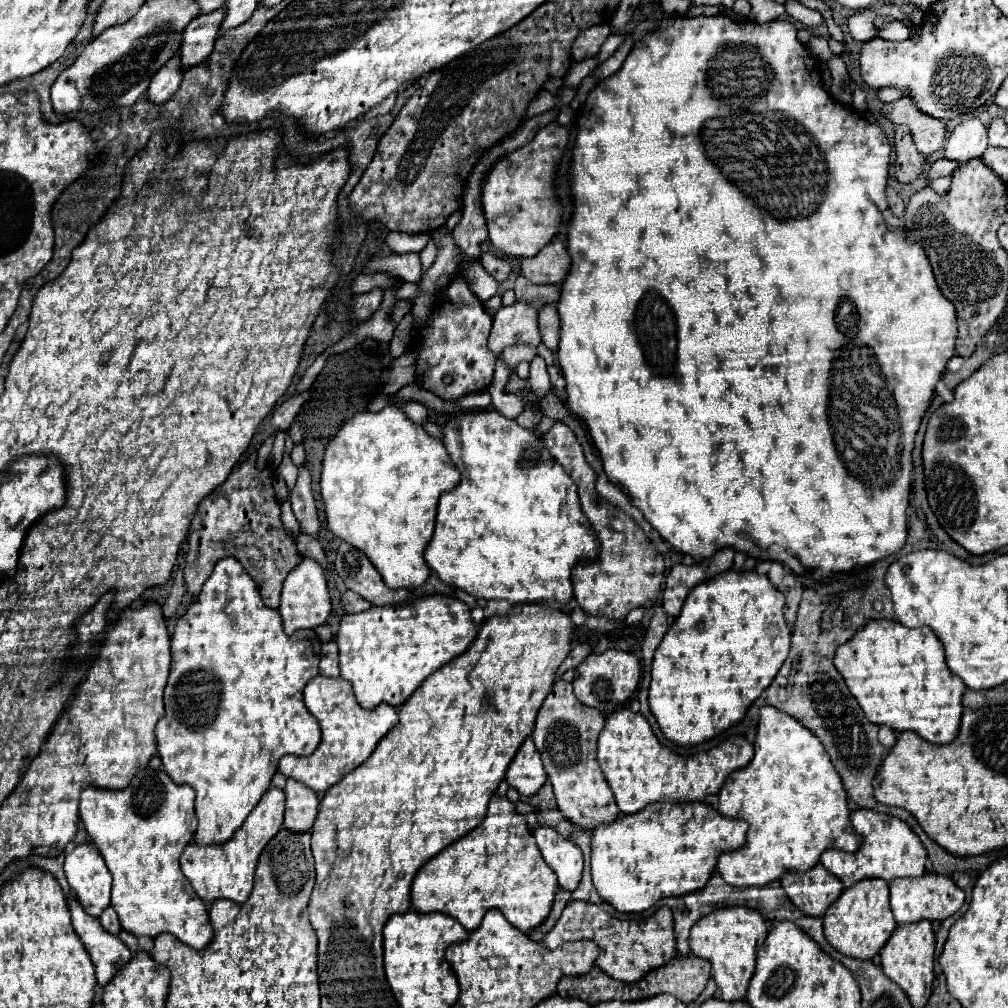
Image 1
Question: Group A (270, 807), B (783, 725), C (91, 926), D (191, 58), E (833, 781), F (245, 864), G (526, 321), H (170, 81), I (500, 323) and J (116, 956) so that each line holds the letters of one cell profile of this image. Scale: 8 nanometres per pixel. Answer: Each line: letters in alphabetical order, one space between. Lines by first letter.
A F
B E
C J
D
G I
H

